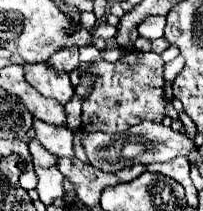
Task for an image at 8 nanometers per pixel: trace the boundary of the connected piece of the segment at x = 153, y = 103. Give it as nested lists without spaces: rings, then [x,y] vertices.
[[[125,52],[117,62],[93,62],[85,68],[87,76],[95,76],[91,94],[83,100],[81,130],[83,132],[107,132],[119,134],[129,126],[135,126],[143,120],[163,120],[165,98],[163,98],[163,60],[159,54],[145,52]]]

